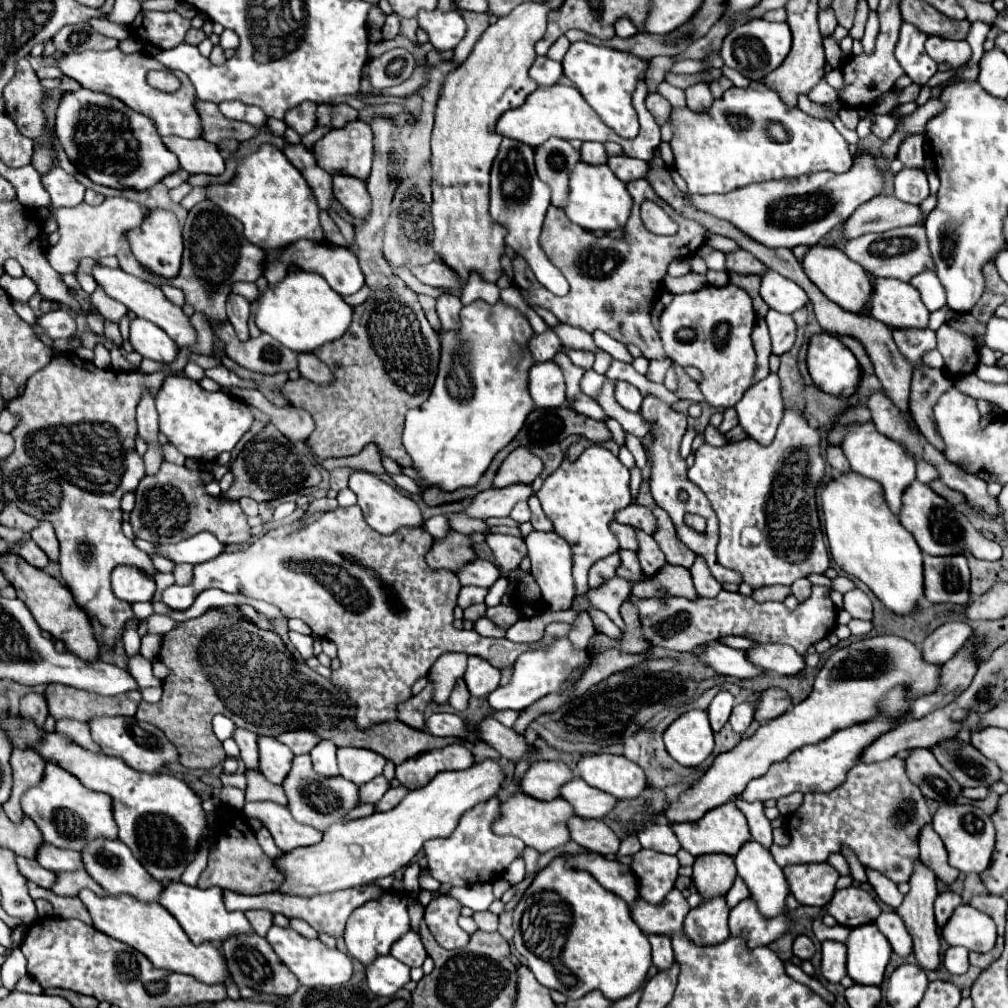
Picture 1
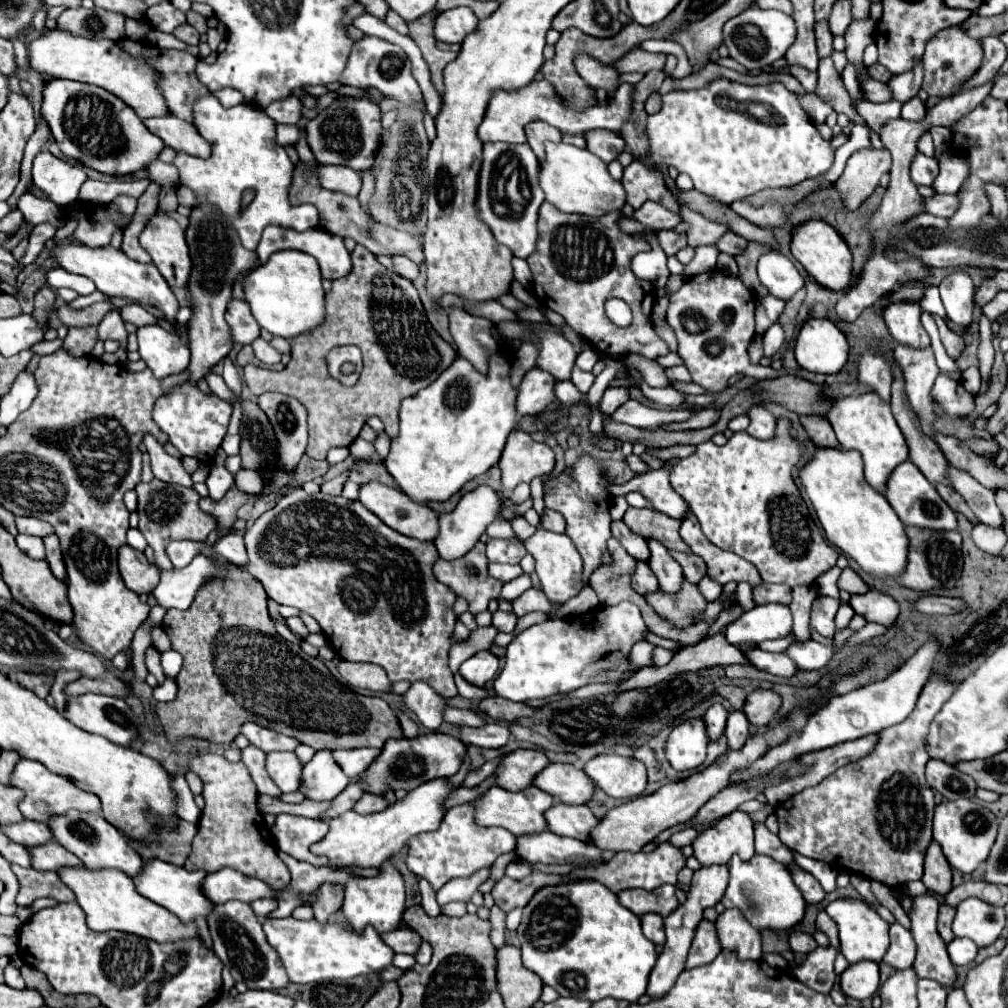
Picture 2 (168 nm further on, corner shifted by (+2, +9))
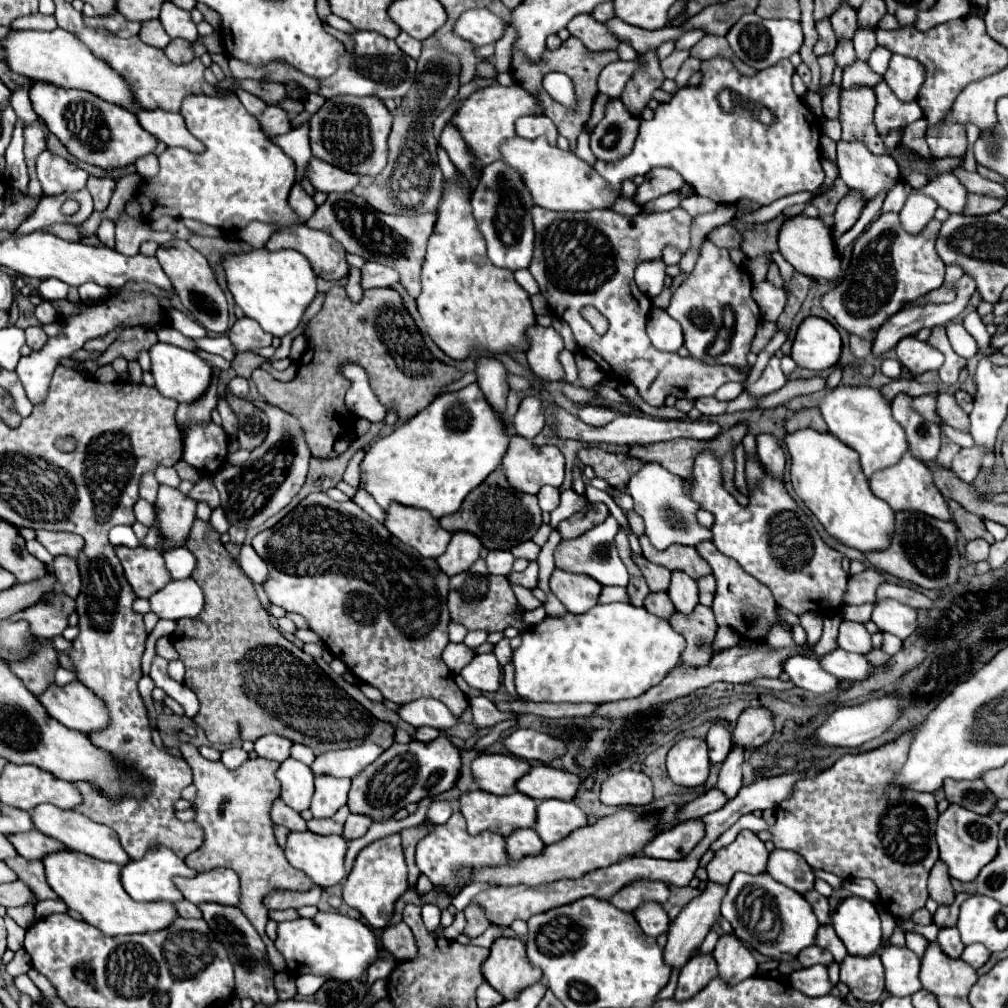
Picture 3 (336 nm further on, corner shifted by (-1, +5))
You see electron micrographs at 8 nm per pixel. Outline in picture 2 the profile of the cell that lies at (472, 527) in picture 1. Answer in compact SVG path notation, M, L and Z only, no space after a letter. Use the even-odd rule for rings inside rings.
M497 517L497 519L487 527L487 535L489 535L489 537L501 537L501 539L505 539L505 537L513 537L515 533L513 533L513 529L511 529L511 525L509 525L507 521L501 521L501 517Z

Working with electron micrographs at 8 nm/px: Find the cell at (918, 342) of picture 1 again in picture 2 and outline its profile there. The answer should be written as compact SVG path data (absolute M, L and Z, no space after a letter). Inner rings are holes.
M895 345L895 351L893 351L893 357L895 361L899 363L901 371L903 371L903 377L905 377L905 391L909 395L909 401L911 401L911 407L913 411L927 423L933 423L935 421L935 413L933 413L933 401L931 401L931 387L935 383L935 377L939 375L939 367L935 363L935 355L933 355L933 349L909 349L909 345Z

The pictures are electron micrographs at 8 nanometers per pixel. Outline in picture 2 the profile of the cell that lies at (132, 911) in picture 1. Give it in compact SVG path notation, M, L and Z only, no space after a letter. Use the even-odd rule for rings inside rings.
M59 869L57 875L61 881L73 889L77 903L87 915L87 925L93 931L125 931L133 933L137 937L145 937L157 943L169 943L169 941L181 941L181 939L193 939L199 935L195 923L183 923L179 917L169 913L165 907L149 901L147 897L141 897L137 889L133 887L133 879L117 869Z

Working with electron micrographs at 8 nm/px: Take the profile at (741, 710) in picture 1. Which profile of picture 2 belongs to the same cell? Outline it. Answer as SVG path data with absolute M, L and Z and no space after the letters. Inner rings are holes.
M731 709L729 717L727 717L725 735L729 739L729 749L739 749L745 743L745 739L749 737L749 721L743 711Z

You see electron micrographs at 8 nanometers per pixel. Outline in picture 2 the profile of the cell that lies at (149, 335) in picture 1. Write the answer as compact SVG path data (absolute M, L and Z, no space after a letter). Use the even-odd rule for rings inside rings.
M159 323L143 325L137 329L139 355L147 363L147 367L155 373L155 377L163 379L167 375L179 373L189 365L189 347L163 329Z

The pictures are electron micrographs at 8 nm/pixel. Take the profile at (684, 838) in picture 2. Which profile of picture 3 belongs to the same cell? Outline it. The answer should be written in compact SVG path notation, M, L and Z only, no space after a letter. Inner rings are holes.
M914 731L904 733L894 743L882 745L868 753L844 755L830 769L818 773L816 777L806 777L806 779L796 781L792 795L776 807L774 825L766 825L762 821L762 817L756 817L752 813L744 815L720 839L716 839L716 843L712 843L710 849L716 851L716 849L730 845L736 839L736 835L744 829L750 829L754 833L768 831L772 835L772 843L776 845L776 849L800 853L812 869L824 869L842 879L866 877L866 879L874 881L874 885L880 891L880 901L888 905L886 911L894 917L896 927L904 933L918 933L918 935L926 937L930 943L934 943L938 929L914 925L912 913L926 905L926 899L928 899L926 881L928 881L930 869L938 861L938 845L934 839L936 819L938 819L936 801L934 801L932 793L916 793L916 791L906 791L906 789L898 789L896 785L892 785L894 773L906 761L908 743L912 741L912 735L914 735Z

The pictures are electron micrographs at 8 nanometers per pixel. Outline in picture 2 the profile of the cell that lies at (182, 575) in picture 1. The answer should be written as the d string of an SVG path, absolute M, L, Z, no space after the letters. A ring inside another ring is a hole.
M149 481L139 483L135 487L137 491L137 515L139 515L139 531L147 539L149 547L155 551L155 561L159 569L173 569L169 557L166 555L166 547L171 541L191 540L205 541L211 531L217 527L217 519L209 517L199 507L199 493L193 489L185 489L181 485L169 485L163 481Z

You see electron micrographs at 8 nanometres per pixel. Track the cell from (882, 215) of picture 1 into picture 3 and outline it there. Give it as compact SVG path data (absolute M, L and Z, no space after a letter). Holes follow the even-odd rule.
M968 195L968 203L964 213L966 215L988 215L996 213L1004 207L1004 201L996 201L994 197L984 197L984 195Z

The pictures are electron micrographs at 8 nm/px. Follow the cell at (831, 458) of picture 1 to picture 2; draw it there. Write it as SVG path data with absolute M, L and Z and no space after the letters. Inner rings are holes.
M809 415L809 417L801 417L801 423L817 447L839 447L833 427L829 425L829 421L825 417Z

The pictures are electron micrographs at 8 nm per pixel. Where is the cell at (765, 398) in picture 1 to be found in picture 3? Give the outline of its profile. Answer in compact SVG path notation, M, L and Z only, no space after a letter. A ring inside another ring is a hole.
M762 433L756 437L756 443L758 443L758 457L760 457L764 469L768 471L768 475L784 479L786 455L784 455L782 447L778 445L778 441L772 435Z

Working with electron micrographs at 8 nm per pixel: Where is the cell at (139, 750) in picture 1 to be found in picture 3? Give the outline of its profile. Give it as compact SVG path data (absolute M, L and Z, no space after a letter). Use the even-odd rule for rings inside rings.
M76 679L64 687L52 683L50 689L38 695L38 701L44 705L50 717L68 729L90 733L108 725L108 711L104 701L94 697L94 693L90 693L88 687Z

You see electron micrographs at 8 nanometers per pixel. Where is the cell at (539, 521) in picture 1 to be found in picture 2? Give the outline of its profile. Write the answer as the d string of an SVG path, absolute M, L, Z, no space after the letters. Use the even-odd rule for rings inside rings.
M543 509L543 515L541 515L541 527L549 529L549 531L555 531L555 533L563 533L563 531L565 531L565 519L563 519L563 515L557 513L557 511Z

